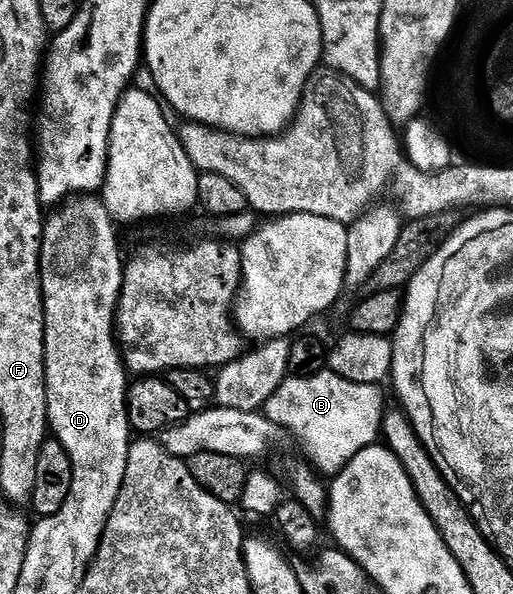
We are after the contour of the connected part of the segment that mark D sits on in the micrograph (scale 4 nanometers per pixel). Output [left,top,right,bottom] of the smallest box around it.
[41,197,133,481]

